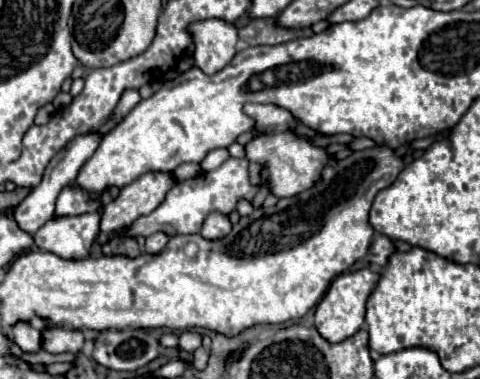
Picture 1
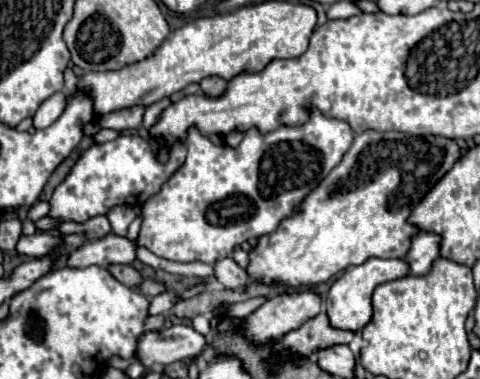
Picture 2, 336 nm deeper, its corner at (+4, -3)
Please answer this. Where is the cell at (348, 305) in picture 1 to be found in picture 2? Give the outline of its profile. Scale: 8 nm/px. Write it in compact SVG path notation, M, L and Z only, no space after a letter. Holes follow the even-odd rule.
M370 258L360 266L350 266L330 288L328 296L326 296L326 312L330 318L330 324L334 328L342 328L342 330L350 330L350 332L358 332L362 330L370 318L372 318L372 308L370 308L370 298L372 292L378 284L390 282L390 280L398 280L402 276L406 276L410 272L408 262L406 260L382 260L382 258Z

